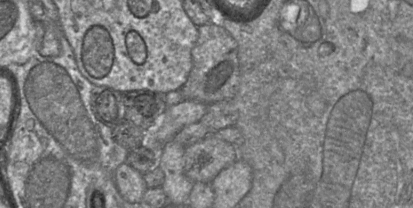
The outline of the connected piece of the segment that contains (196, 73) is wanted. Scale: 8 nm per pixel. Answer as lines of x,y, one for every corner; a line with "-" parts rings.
208,22
198,26
199,37
192,49
192,69
180,89
183,99
211,104
232,99
240,82
237,42
223,26

